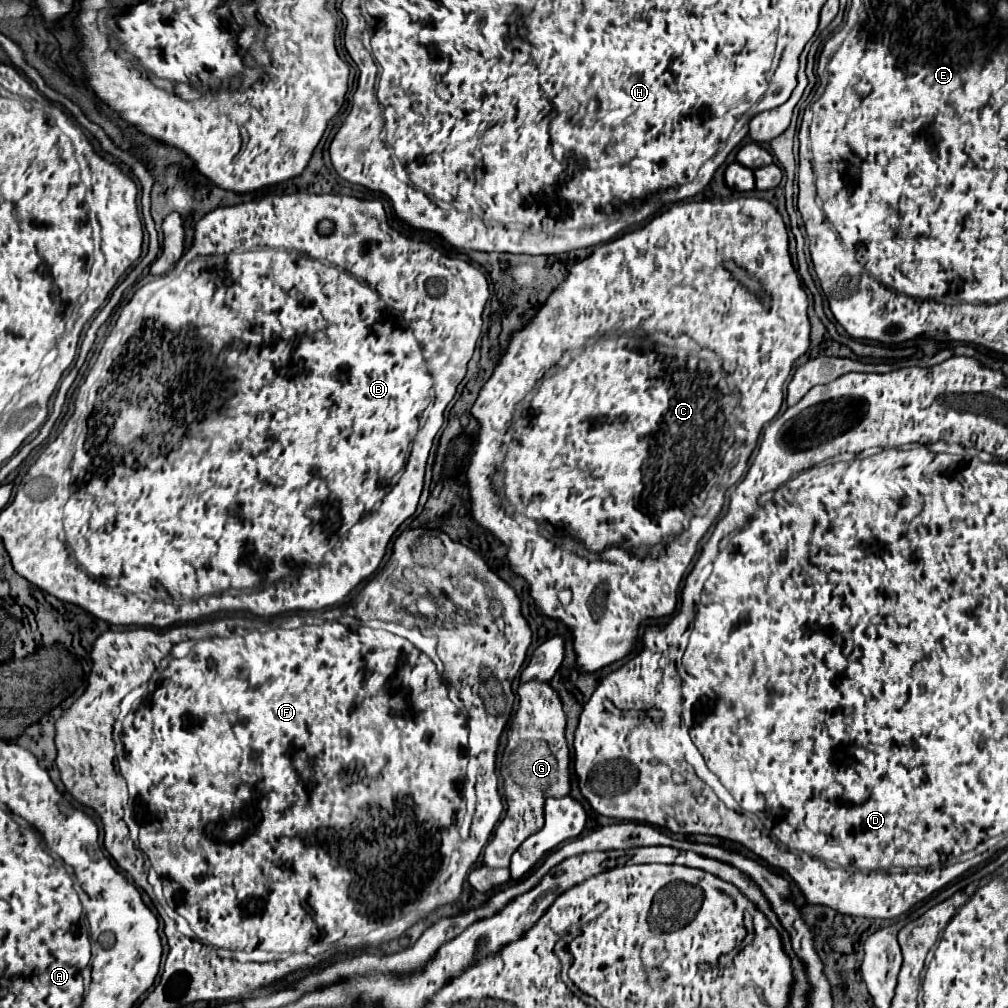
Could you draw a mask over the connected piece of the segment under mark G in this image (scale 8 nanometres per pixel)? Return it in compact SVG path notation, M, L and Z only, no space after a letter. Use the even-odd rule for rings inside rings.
M527 682L521 684L519 690L519 708L511 720L511 728L507 732L507 746L501 758L501 776L503 776L503 794L507 802L505 818L499 822L493 840L485 846L485 864L491 868L507 868L511 854L519 848L519 844L537 832L543 826L543 804L547 794L569 794L569 750L565 742L565 712L557 692L547 682Z

